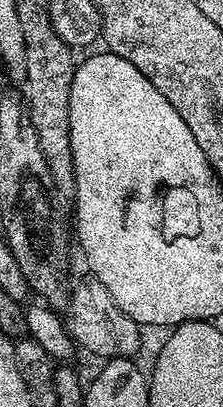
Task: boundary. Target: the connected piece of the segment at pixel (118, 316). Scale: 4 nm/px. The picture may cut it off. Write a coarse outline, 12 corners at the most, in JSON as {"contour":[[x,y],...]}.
{"contour":[[91,275],[72,289],[66,328],[99,359],[135,358],[141,326]]}

